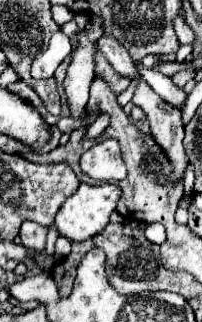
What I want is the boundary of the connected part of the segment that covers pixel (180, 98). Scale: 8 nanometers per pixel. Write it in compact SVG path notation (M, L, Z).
M138 64L138 71L143 79L150 84L150 88L158 94L163 100L174 106L178 106L180 110L186 104L186 92L180 90L170 76L164 76L162 72L146 69L142 64Z

